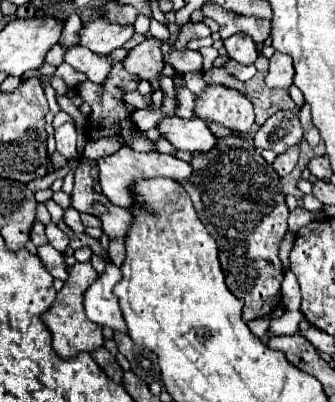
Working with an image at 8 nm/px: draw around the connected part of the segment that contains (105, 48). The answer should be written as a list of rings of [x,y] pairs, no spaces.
[[[97,18],[95,22],[89,22],[87,26],[81,28],[81,42],[95,54],[111,54],[113,50],[121,48],[125,42],[129,42],[135,34],[133,24],[119,24],[119,22],[109,22],[105,18]]]

